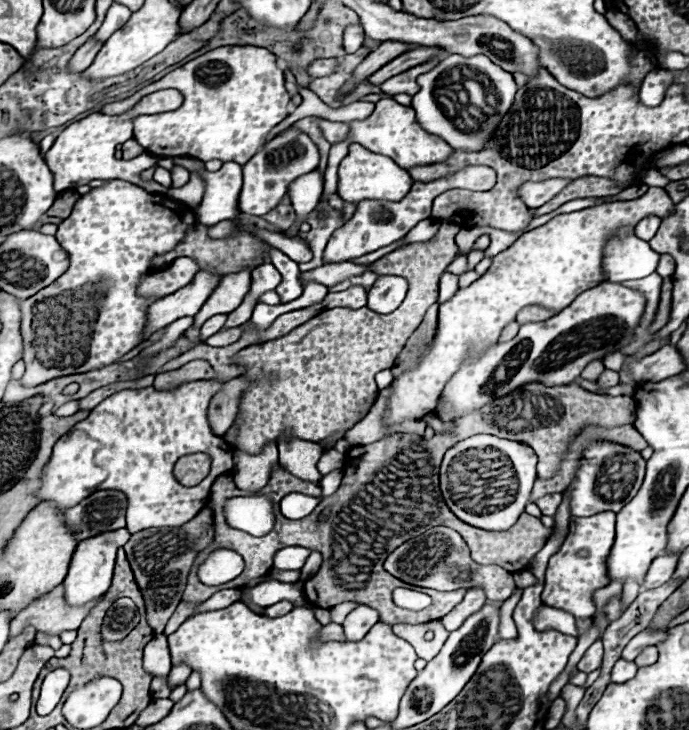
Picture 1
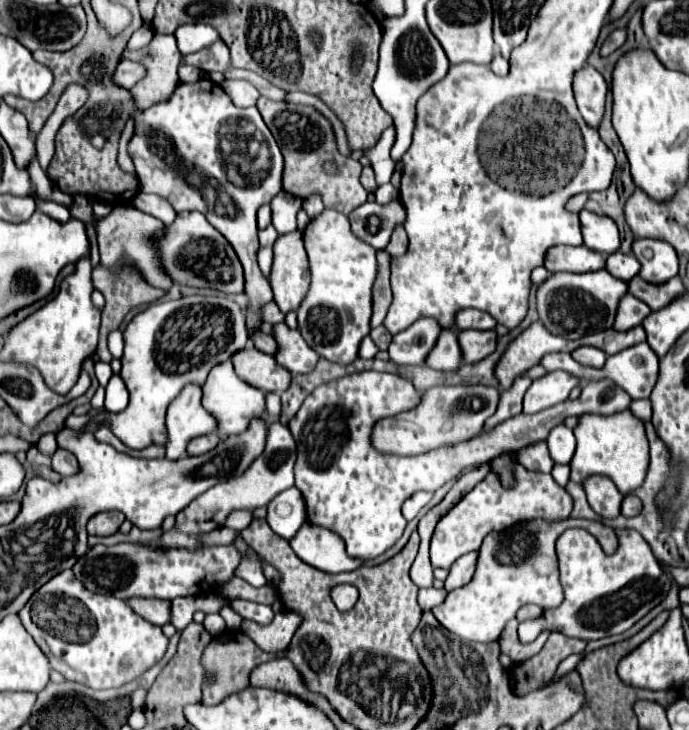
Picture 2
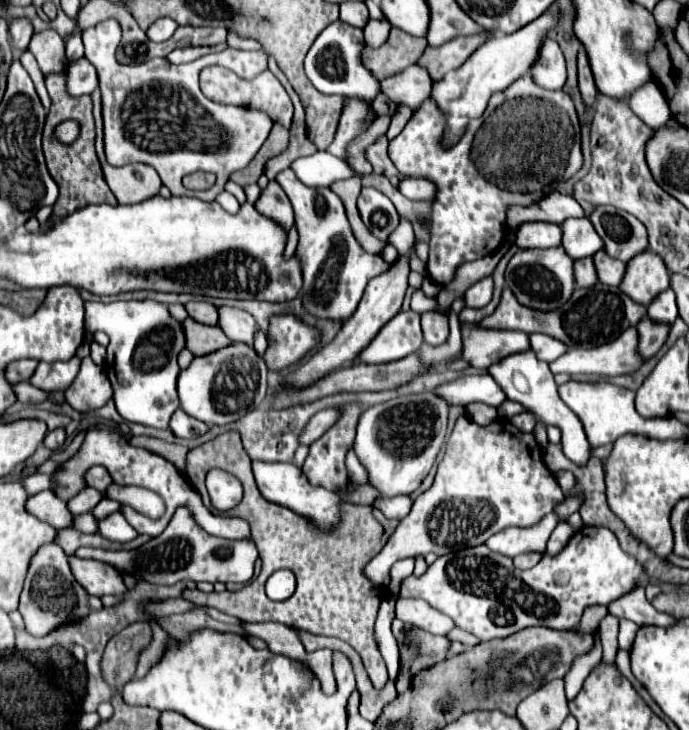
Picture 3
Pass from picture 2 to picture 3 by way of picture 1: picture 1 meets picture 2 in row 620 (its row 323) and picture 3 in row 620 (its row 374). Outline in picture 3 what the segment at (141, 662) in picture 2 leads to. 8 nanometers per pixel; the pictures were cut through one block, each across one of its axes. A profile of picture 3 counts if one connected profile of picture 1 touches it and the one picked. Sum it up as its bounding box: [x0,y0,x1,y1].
[18,542,88,636]

